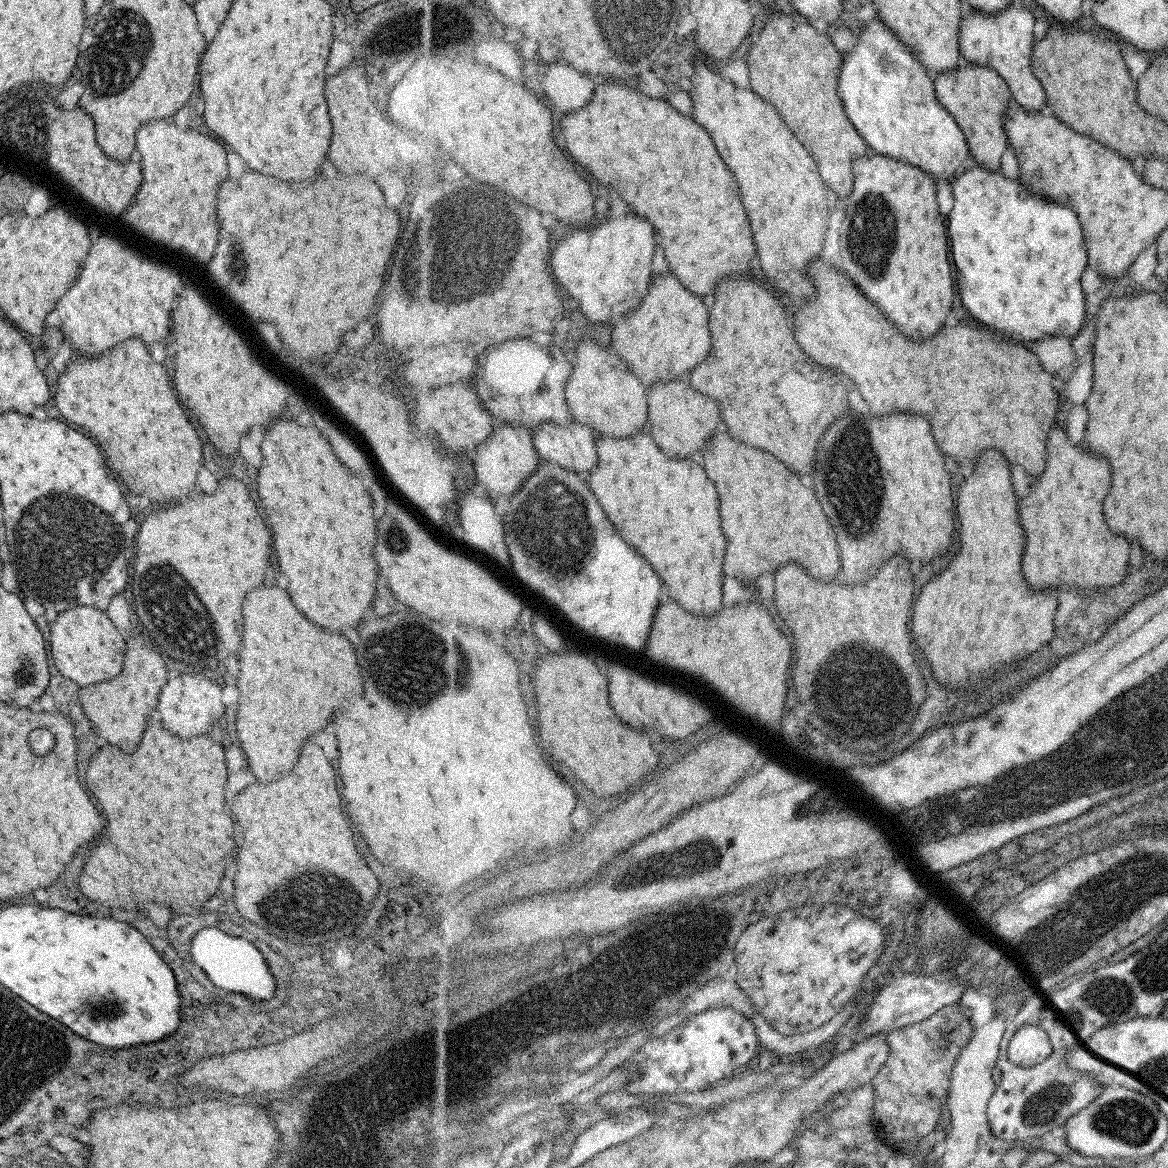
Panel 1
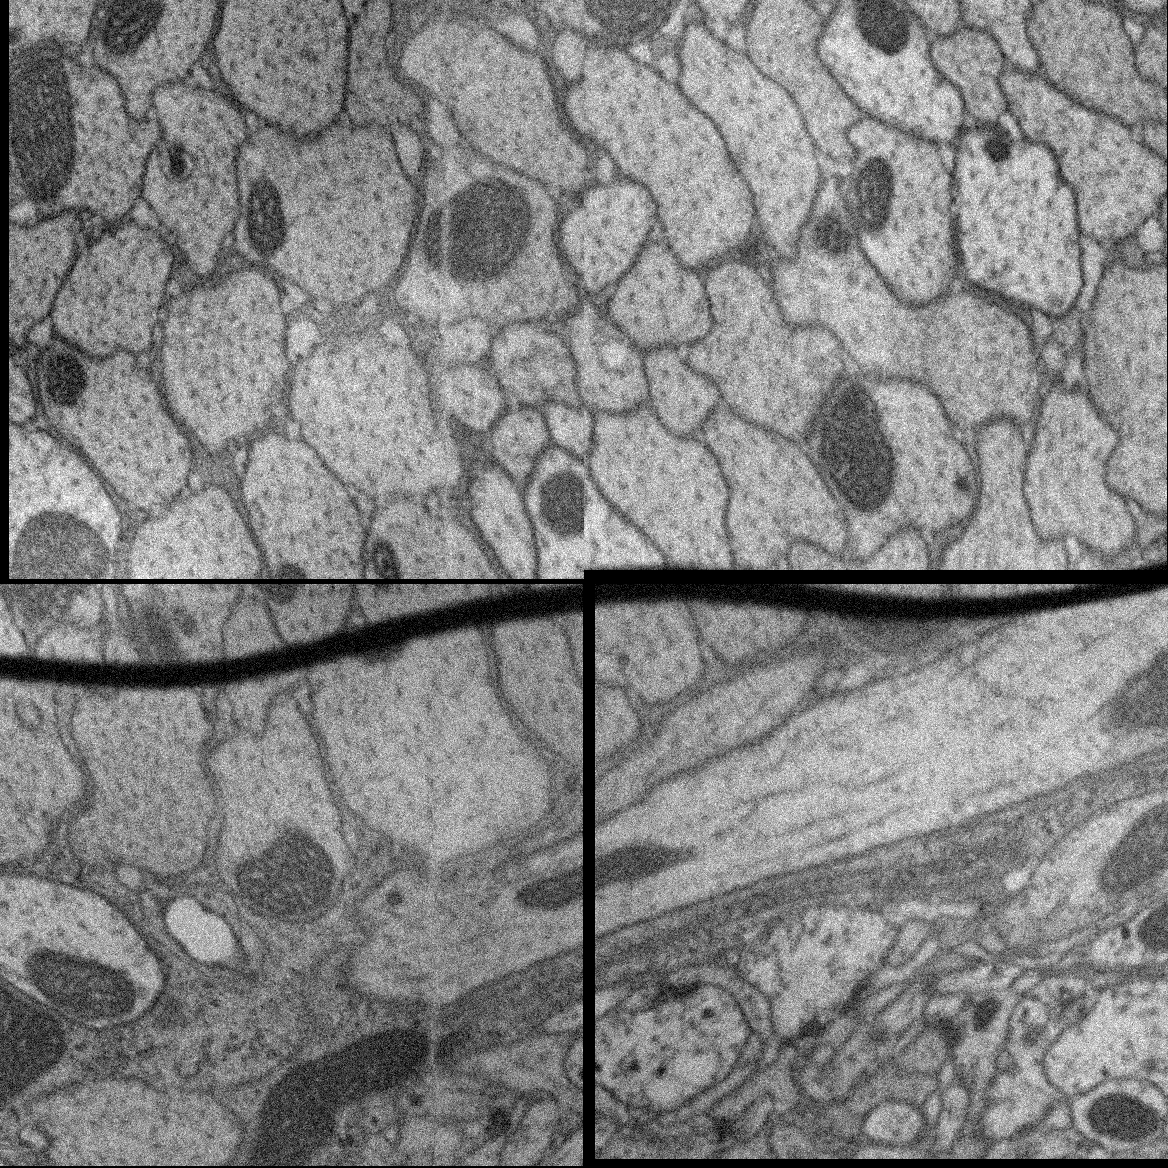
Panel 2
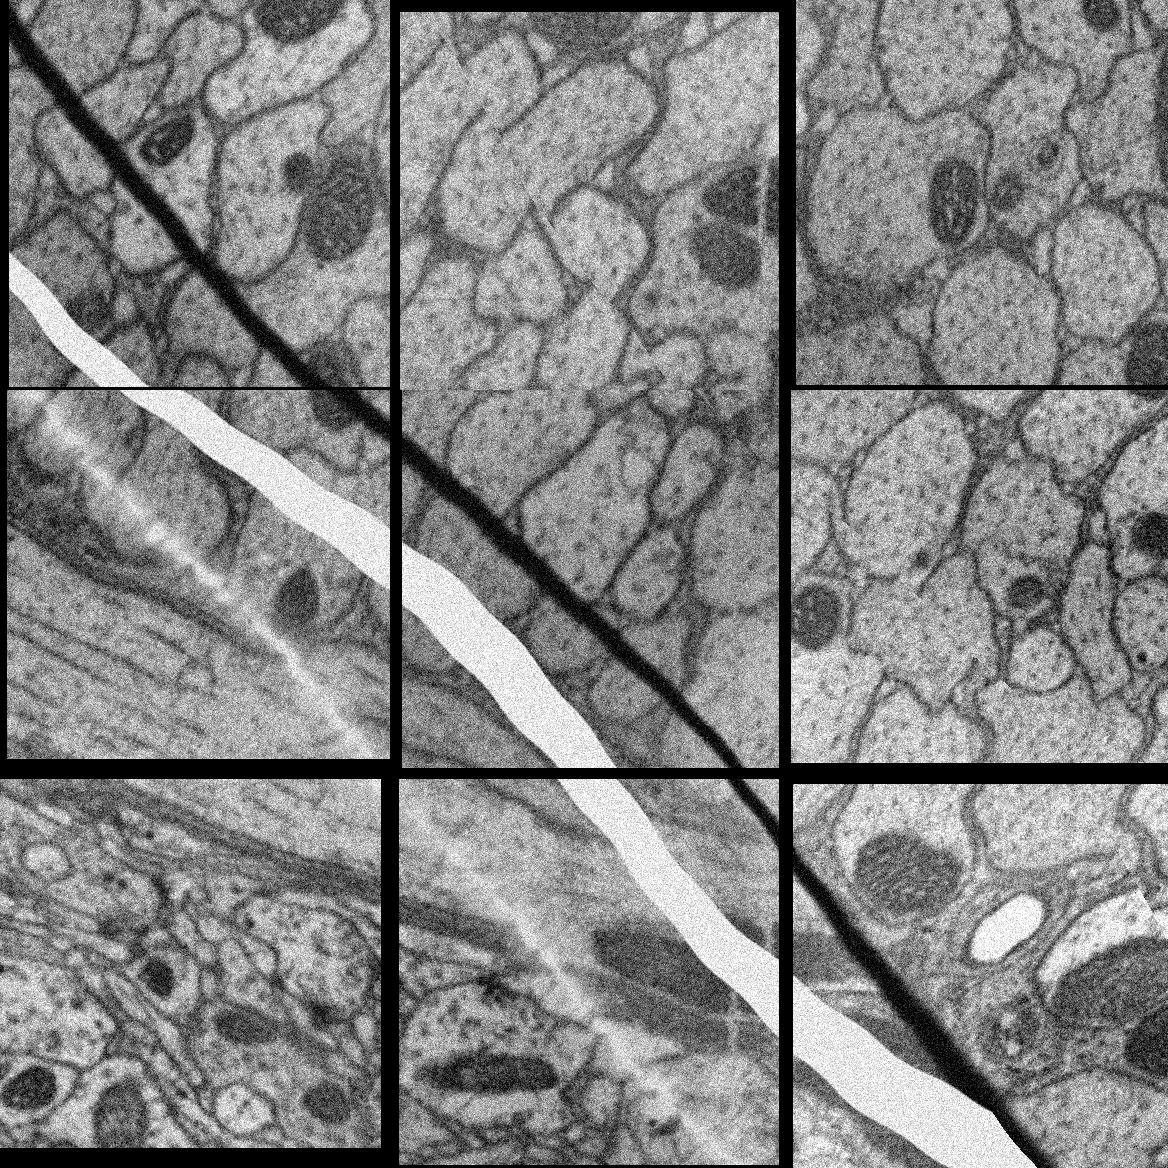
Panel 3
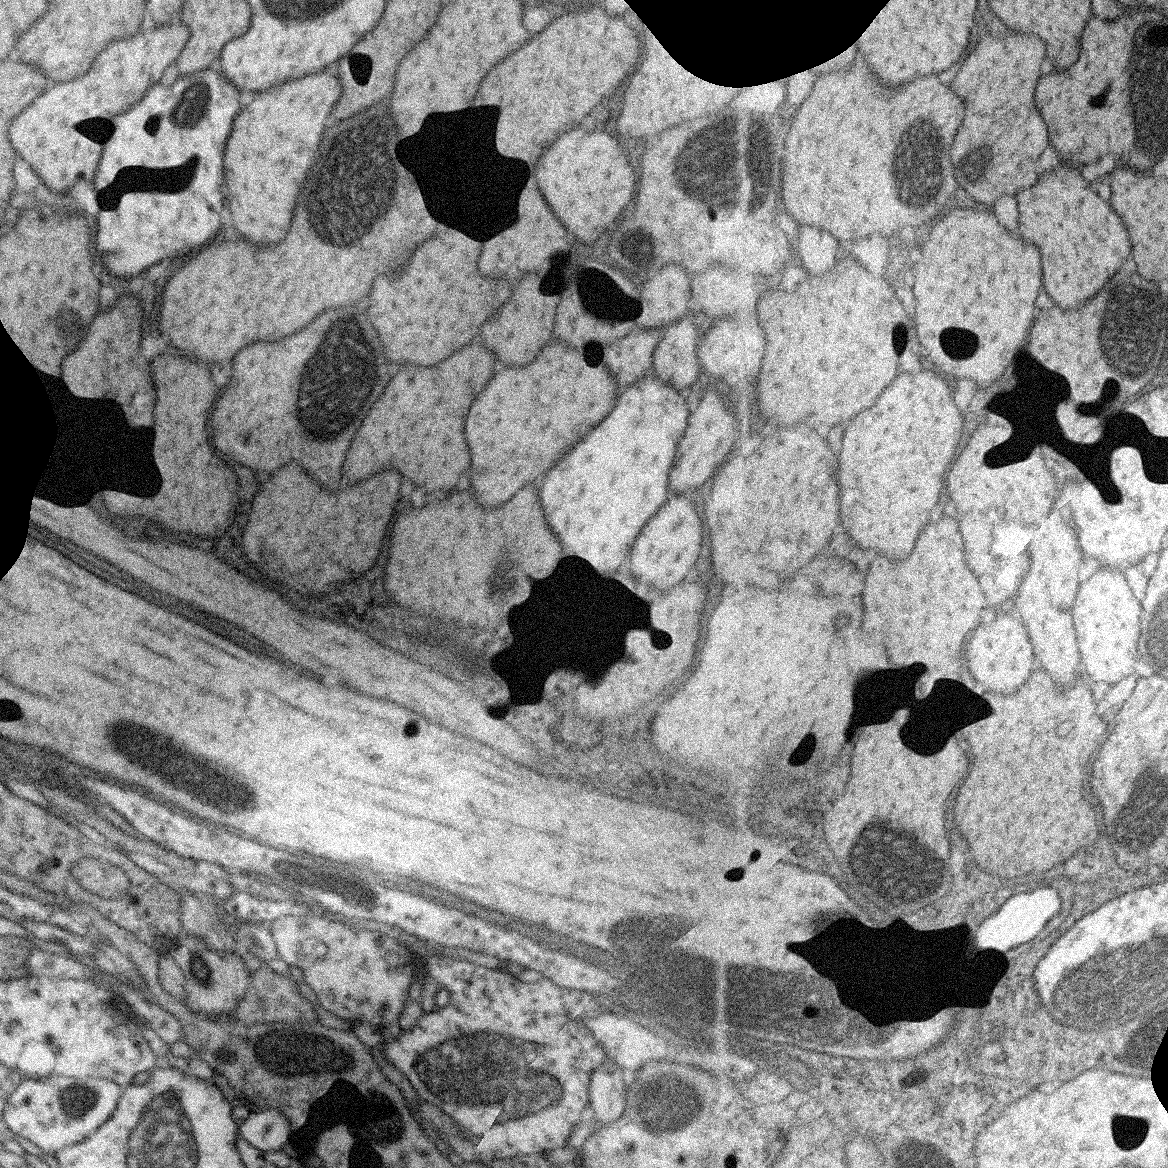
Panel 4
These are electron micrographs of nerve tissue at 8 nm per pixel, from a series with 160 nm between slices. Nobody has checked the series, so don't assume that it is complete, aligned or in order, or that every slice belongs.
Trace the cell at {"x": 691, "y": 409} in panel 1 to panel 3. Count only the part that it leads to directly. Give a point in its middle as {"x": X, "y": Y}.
{"x": 494, "y": 381}

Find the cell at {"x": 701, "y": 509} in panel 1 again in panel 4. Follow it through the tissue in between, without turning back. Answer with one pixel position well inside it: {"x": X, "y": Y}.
{"x": 517, "y": 428}

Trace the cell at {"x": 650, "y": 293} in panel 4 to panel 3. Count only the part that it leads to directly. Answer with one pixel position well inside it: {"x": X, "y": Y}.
{"x": 671, "y": 367}

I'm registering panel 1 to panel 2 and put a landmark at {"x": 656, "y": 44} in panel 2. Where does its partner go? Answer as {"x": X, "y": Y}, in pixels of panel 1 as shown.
{"x": 655, "y": 57}

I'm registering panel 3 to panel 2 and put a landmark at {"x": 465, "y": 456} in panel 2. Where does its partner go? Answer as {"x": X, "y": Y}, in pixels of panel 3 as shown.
{"x": 717, "y": 432}

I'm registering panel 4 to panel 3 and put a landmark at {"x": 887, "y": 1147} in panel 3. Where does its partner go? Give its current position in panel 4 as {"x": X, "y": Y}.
{"x": 865, "y": 1153}

